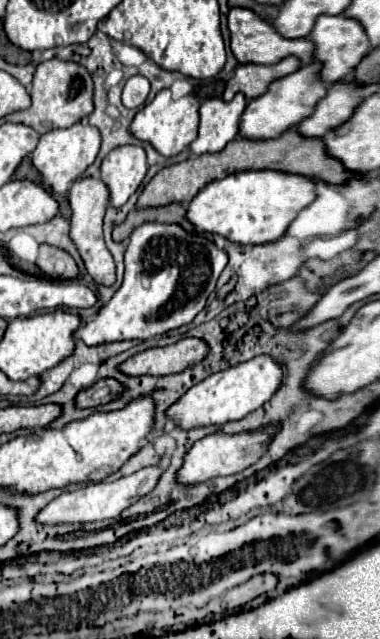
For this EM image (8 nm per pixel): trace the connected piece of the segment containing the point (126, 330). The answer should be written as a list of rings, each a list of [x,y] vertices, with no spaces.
[[[144,223],[136,227],[136,231],[130,235],[124,263],[126,263],[126,271],[124,271],[122,287],[116,291],[110,303],[106,303],[98,311],[92,323],[84,323],[76,331],[76,337],[82,339],[86,345],[102,345],[102,343],[124,341],[124,339],[148,339],[190,323],[204,309],[210,293],[214,291],[218,275],[228,263],[228,253],[218,249],[204,235],[190,233],[176,223]]]

